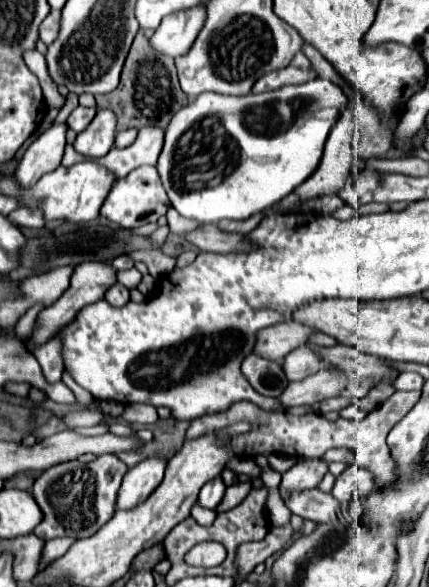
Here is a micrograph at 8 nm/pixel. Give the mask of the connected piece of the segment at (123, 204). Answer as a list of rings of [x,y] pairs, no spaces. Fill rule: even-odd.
[[[139,167],[133,173],[129,173],[129,177],[123,177],[121,181],[117,181],[113,185],[113,189],[109,191],[103,207],[101,207],[101,215],[107,217],[109,221],[117,223],[119,227],[143,227],[147,223],[157,221],[161,215],[165,215],[169,209],[169,199],[165,197],[165,189],[161,185],[159,173],[155,167]]]

